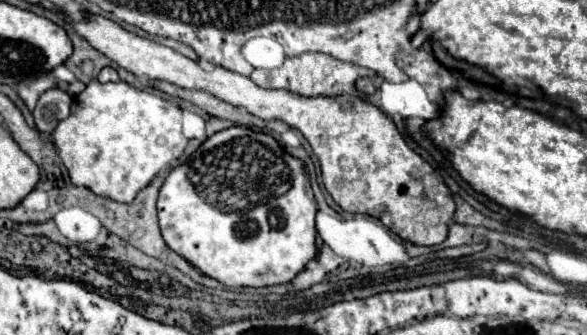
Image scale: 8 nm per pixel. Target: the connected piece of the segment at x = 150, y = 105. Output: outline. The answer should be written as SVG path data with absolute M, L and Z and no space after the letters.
M92 79L86 89L74 97L70 115L56 125L52 137L72 183L88 187L96 195L110 197L118 203L132 203L136 193L144 189L160 169L176 161L188 143L182 133L182 109L178 105L148 91L140 91L124 81L100 83L98 79Z

